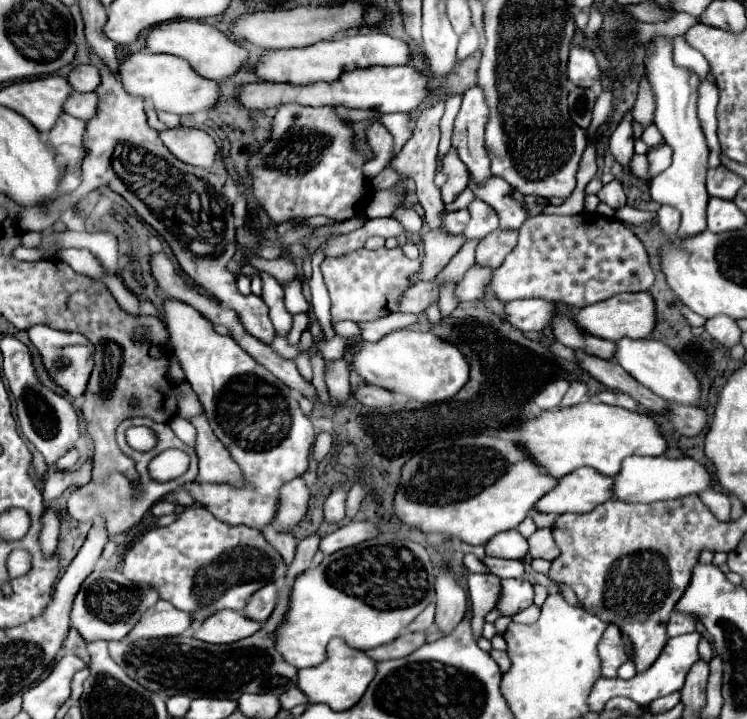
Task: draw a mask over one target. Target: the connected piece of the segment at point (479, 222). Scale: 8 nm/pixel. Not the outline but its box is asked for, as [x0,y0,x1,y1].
[462,200,498,240]

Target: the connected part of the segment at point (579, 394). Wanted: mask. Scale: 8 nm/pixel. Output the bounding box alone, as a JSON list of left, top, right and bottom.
[560,380,588,406]

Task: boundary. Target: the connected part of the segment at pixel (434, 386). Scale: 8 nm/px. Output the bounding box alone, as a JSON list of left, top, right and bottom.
[350,330,468,404]

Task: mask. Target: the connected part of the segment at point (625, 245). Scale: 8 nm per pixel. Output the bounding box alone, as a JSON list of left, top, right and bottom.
[492,212,654,308]

